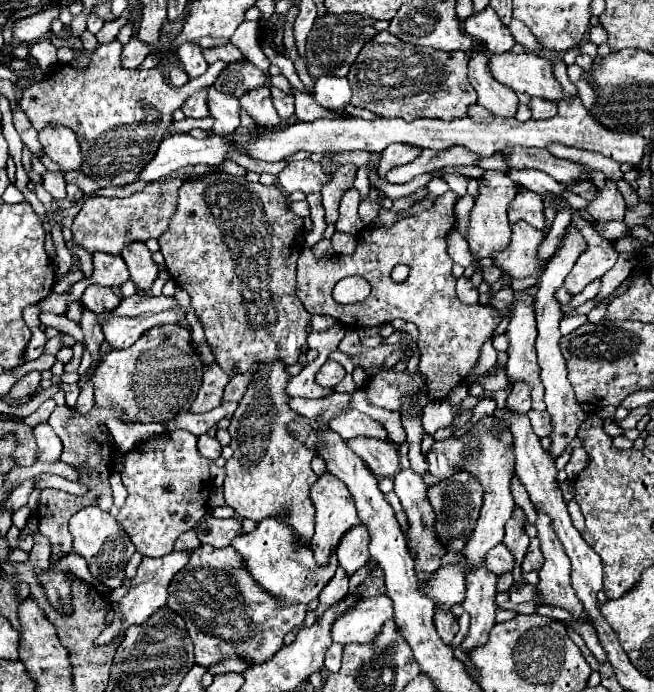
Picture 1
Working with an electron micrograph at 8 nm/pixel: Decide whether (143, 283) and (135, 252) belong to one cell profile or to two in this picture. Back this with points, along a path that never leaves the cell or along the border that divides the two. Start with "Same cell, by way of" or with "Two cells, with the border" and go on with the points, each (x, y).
Same cell, by way of (147, 265)

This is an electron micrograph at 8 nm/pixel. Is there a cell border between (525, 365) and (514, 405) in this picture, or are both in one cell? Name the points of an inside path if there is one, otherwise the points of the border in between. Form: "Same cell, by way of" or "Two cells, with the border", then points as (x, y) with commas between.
Two cells, with the border (514, 384), (516, 384), (517, 382), (522, 382), (529, 385), (531, 397), (531, 410)

